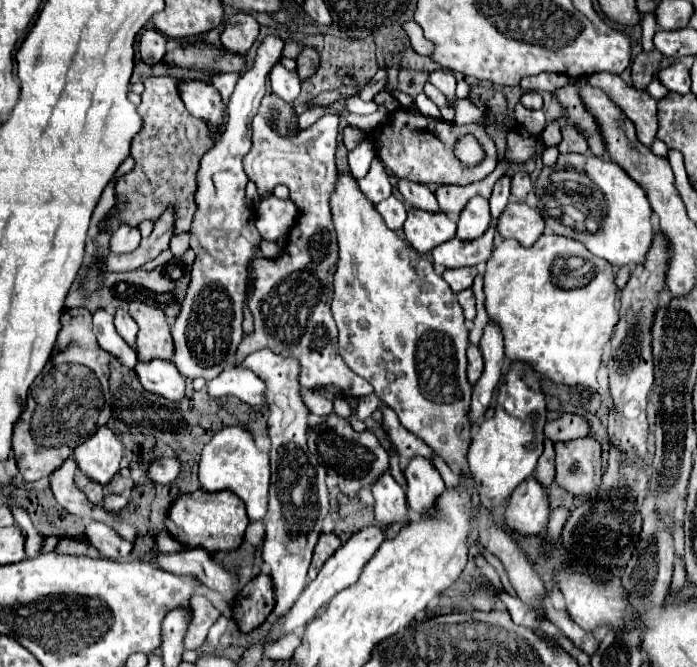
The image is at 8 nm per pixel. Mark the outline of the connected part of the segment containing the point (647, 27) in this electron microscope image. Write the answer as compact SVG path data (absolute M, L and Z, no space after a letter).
M654 12L646 14L646 16L642 18L642 48L644 48L644 50L654 50L652 38L654 38L656 28L658 28L658 24L656 24Z

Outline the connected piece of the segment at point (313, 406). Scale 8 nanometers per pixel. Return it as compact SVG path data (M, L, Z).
M302 390L302 398L308 406L308 410L312 414L318 414L318 416L328 416L332 412L332 400L320 396L316 390Z

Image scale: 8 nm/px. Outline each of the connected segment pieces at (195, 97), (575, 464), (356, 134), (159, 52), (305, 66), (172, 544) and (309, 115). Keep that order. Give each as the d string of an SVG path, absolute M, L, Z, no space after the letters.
M198 80L180 82L180 94L192 116L210 122L216 128L224 124L226 104L222 102L220 92L212 84L198 82Z
M594 438L556 442L556 482L576 494L590 494L602 476L600 444Z
M344 128L344 146L348 150L358 146L362 140L364 140L362 138L362 130L358 130L358 128Z
M144 30L138 48L146 64L158 64L166 56L166 36L158 30Z
M302 48L298 56L298 68L296 68L300 80L310 78L318 70L318 62L320 62L320 54L316 48Z
M155 533L155 546L162 553L175 553L186 549L184 545L182 547L181 543L164 533Z
M312 108L312 110L306 110L304 114L300 114L300 130L310 128L314 122L318 122L327 112L334 112L334 110L332 108Z

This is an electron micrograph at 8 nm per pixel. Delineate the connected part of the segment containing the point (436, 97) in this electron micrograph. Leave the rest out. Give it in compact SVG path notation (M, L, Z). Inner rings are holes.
M426 82L426 86L424 86L424 92L438 104L438 108L442 108L444 104L446 104L446 96L432 84L432 82Z

